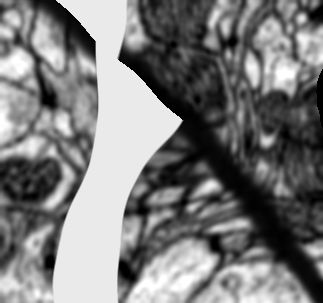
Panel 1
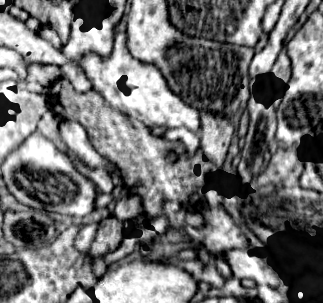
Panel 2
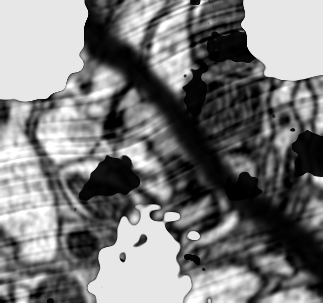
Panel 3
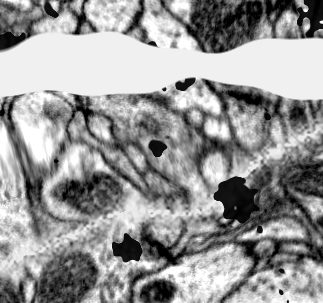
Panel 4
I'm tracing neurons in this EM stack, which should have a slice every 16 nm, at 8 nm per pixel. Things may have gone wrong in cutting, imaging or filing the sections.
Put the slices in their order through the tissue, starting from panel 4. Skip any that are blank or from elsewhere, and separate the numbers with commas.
4, 1, 3, 2

